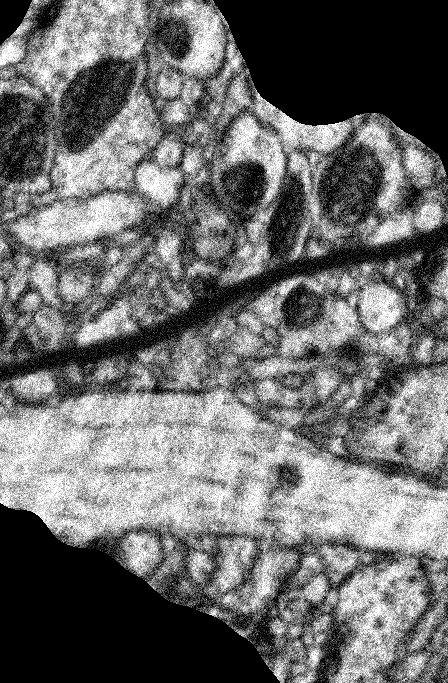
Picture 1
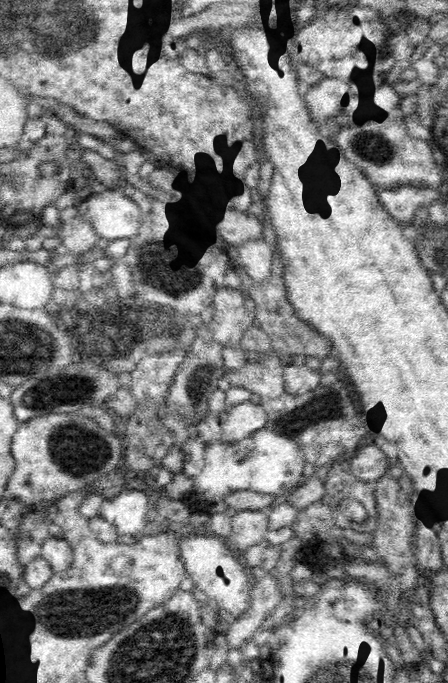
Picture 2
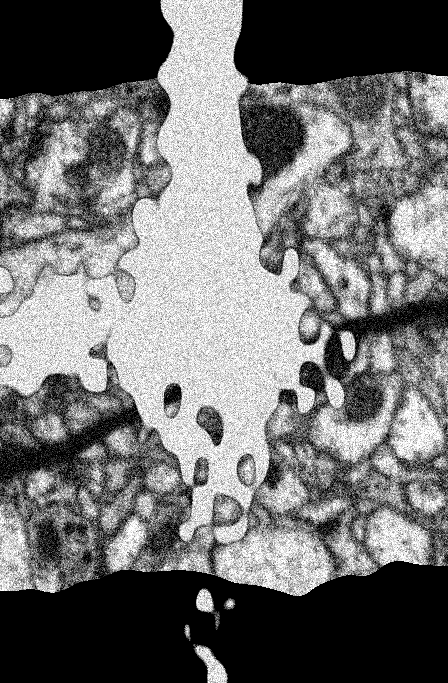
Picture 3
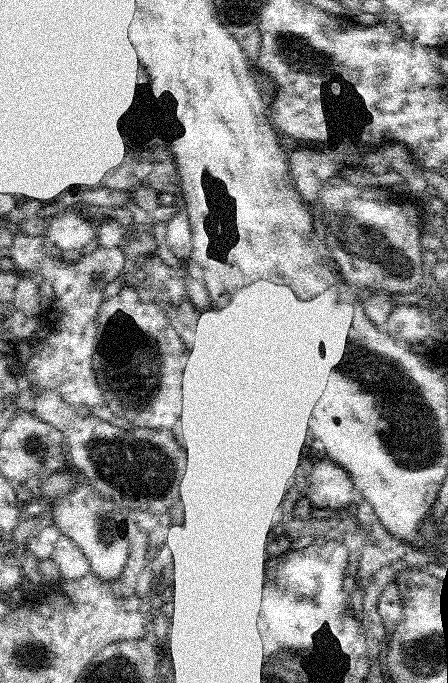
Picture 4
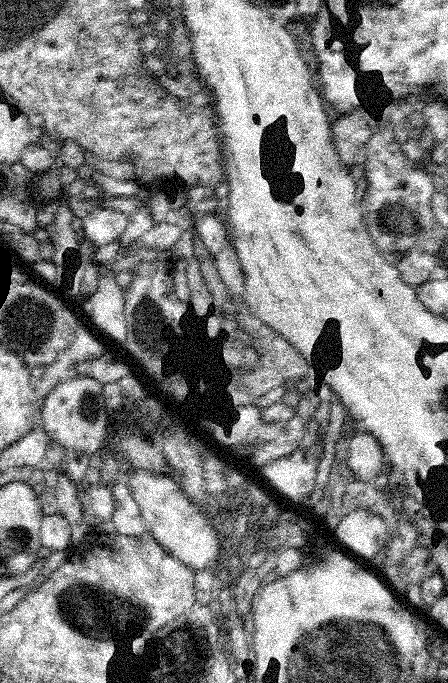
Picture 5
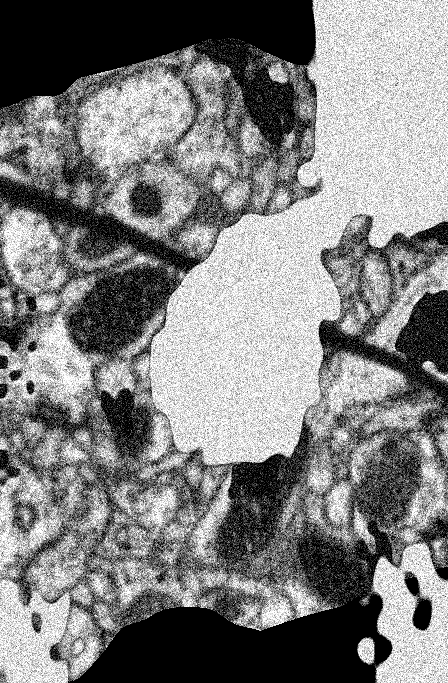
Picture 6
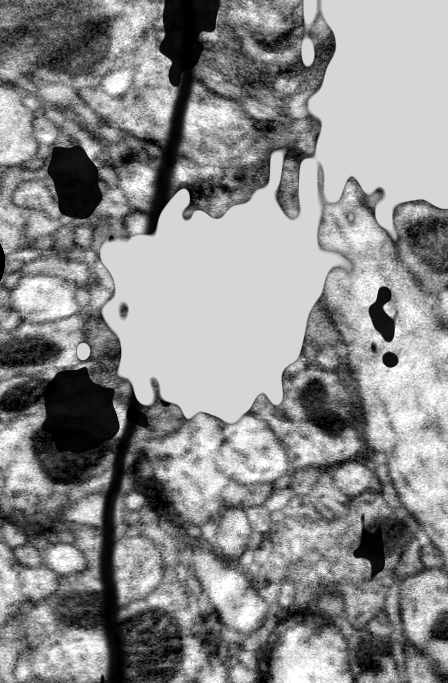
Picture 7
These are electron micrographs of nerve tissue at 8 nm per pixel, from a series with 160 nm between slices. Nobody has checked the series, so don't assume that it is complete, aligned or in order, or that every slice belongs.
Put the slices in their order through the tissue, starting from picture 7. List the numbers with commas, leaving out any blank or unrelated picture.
7, 2, 1, 5, 4, 3, 6

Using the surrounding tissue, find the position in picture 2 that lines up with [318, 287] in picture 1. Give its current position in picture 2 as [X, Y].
[145, 276]

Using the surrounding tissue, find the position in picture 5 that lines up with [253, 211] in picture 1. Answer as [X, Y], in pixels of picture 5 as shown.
[102, 398]

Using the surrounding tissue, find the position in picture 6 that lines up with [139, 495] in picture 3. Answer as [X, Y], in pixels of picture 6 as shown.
[262, 162]

